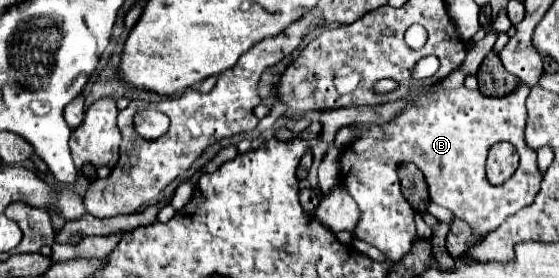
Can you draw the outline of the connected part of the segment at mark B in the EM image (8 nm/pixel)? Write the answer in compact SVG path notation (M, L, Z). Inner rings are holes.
M519 83L513 93L504 95L504 97L492 97L482 94L478 89L470 90L462 86L459 89L429 93L427 101L425 101L425 95L421 95L409 101L401 113L397 113L393 119L385 123L353 123L355 139L341 153L341 177L343 177L343 185L347 187L349 195L357 201L361 209L357 237L377 247L391 261L399 261L411 251L417 239L417 231L414 211L403 197L399 177L397 177L397 167L401 163L415 163L425 173L425 181L429 185L431 199L437 205L451 209L451 213L457 219L463 219L465 223L469 223L471 229L481 237L495 231L495 227L499 227L509 215L515 215L523 207L531 205L535 195L539 193L543 173L537 167L537 151L527 147L523 139L523 131L527 127L525 99L529 91L531 91L529 85ZM499 141L513 143L521 161L519 161L517 171L511 175L511 179L507 179L503 185L491 185L485 175L485 161L487 161L487 153L491 145Z

